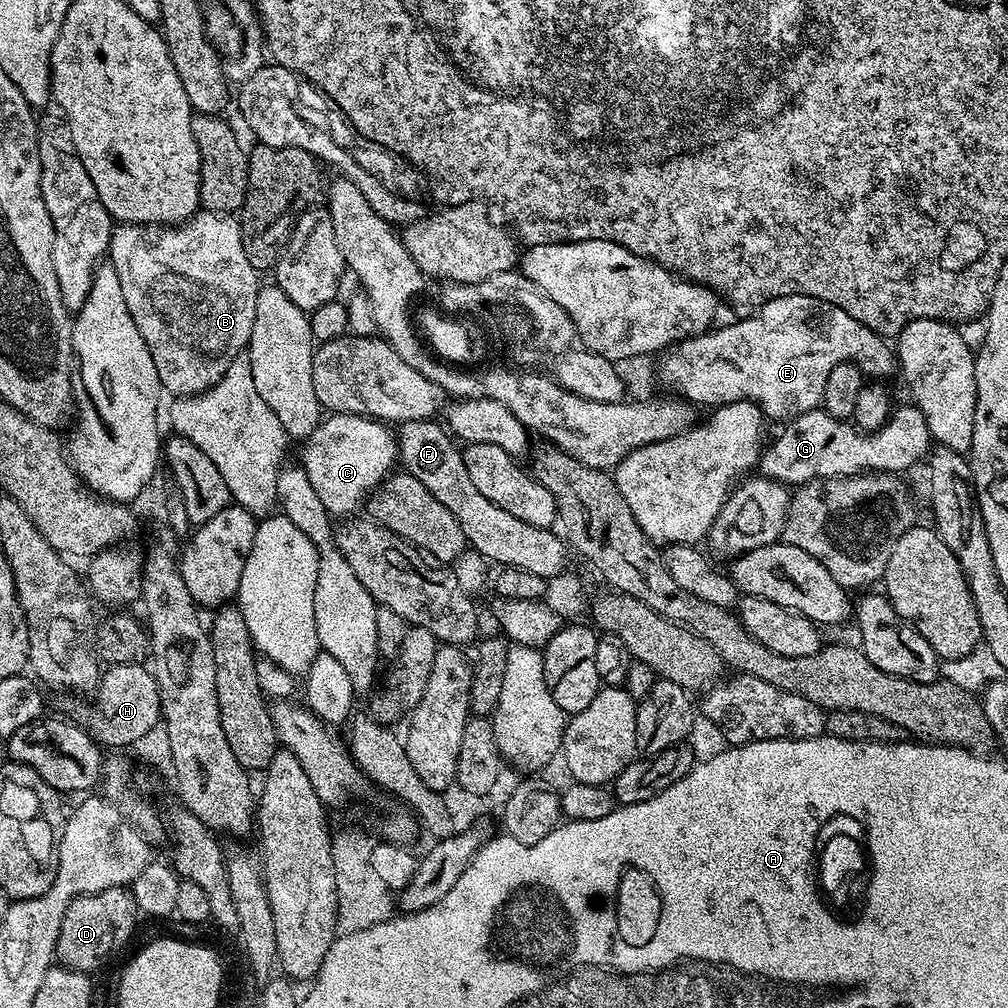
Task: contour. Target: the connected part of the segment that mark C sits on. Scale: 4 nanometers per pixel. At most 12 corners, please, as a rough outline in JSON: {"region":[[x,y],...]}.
{"region":[[325,415],[302,467],[332,518],[361,511],[398,464],[393,429]]}

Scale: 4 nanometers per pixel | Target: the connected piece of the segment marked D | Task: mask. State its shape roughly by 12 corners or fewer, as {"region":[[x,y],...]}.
{"region":[[127,887],[74,896],[55,959],[95,968],[136,928]]}

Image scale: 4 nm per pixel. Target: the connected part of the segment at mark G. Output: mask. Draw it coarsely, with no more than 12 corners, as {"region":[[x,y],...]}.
{"region":[[823,407],[787,421],[761,477],[785,486],[904,474],[930,452],[897,407],[877,432]]}

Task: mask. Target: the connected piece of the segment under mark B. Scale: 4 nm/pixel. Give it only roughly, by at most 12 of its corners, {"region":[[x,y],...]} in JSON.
{"region":[[239,219],[117,223],[107,259],[161,389],[196,396],[248,347]]}

